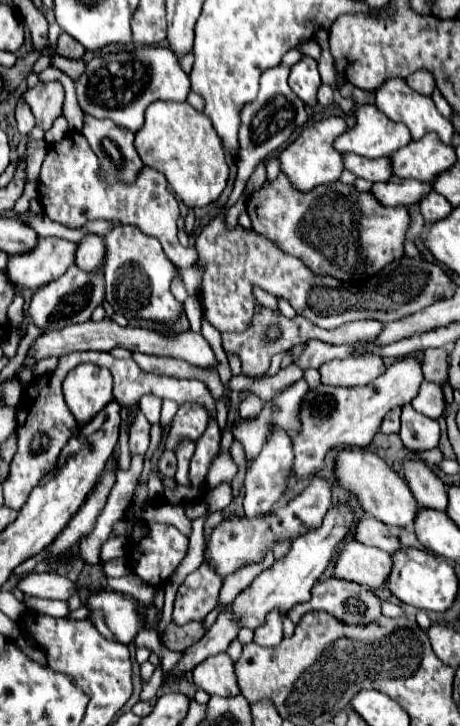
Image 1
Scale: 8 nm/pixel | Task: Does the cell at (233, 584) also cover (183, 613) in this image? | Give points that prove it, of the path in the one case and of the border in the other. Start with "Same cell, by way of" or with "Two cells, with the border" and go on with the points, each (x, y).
Two cells, with the border (204, 619), (219, 604), (219, 593), (224, 582), (224, 579)

